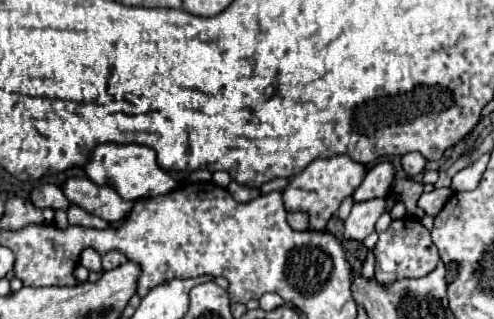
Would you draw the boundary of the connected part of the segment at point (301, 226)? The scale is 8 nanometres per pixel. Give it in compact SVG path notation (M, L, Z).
M288 213L288 223L294 231L306 231L308 229L308 217L304 213Z

